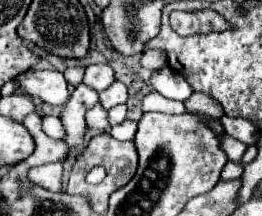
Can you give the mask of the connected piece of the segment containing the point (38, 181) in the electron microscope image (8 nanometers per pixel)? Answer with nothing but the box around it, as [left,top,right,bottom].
[28,162,62,192]

